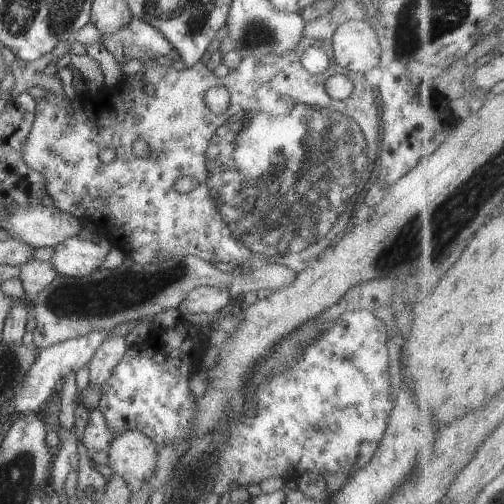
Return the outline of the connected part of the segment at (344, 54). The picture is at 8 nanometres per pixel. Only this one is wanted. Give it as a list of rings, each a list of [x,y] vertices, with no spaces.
[[[346,20],[334,28],[330,39],[334,61],[344,69],[365,73],[377,66],[379,43],[367,21]]]

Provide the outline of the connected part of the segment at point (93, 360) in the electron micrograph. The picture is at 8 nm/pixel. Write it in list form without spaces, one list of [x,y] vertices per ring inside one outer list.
[[[109,335],[105,337],[88,360],[88,382],[99,386],[100,389],[100,386],[104,384],[106,378],[111,374],[113,367],[123,356],[126,348],[122,336]]]

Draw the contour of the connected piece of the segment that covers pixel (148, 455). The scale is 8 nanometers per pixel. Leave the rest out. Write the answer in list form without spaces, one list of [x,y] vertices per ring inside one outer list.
[[[125,431],[117,435],[108,444],[107,466],[117,473],[128,484],[131,491],[137,490],[145,479],[154,471],[156,444],[139,431]]]

